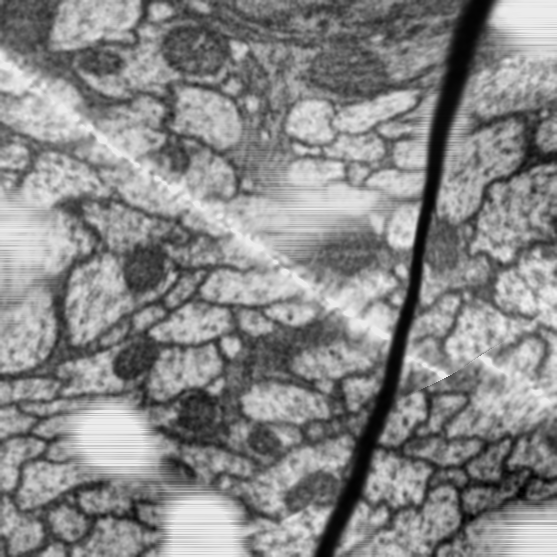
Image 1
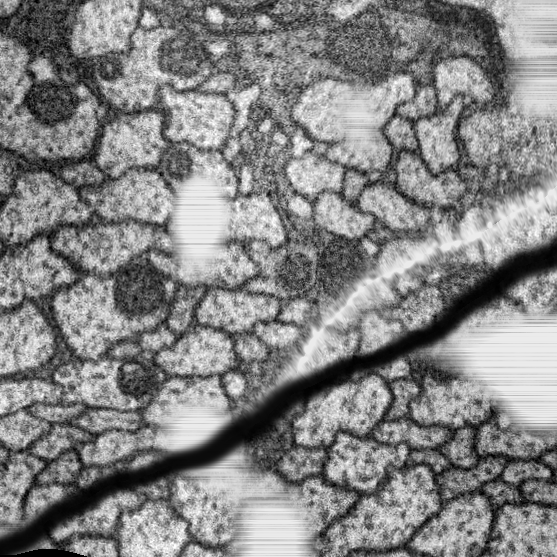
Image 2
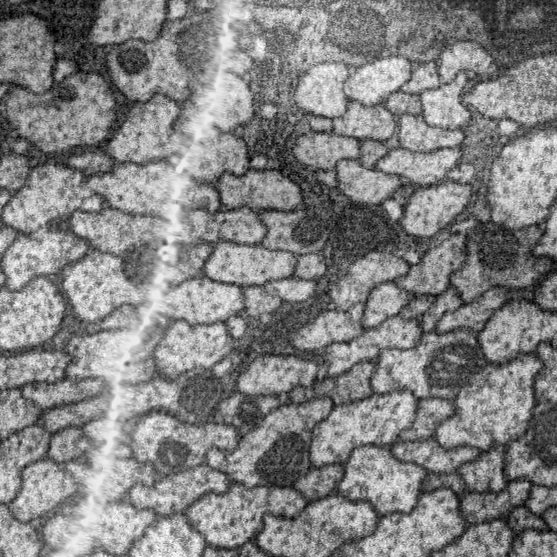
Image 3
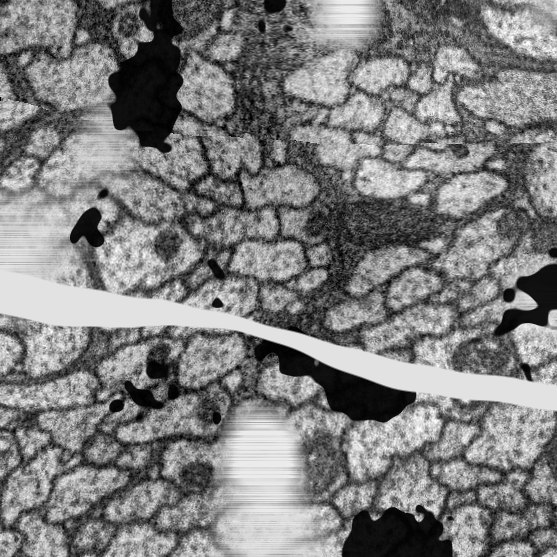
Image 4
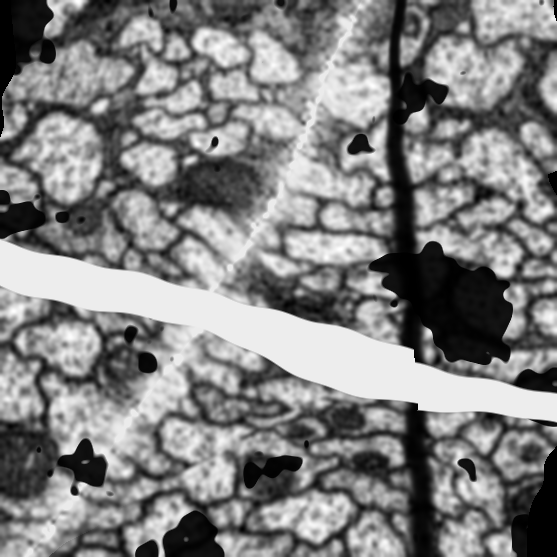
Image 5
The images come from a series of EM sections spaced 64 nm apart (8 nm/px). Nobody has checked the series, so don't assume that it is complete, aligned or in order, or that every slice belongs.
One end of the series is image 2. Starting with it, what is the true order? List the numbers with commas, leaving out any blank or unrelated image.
2, 1, 3, 5, 4

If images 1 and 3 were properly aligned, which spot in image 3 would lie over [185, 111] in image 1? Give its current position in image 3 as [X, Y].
[192, 112]

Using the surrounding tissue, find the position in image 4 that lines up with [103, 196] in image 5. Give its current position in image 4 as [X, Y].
[520, 215]

